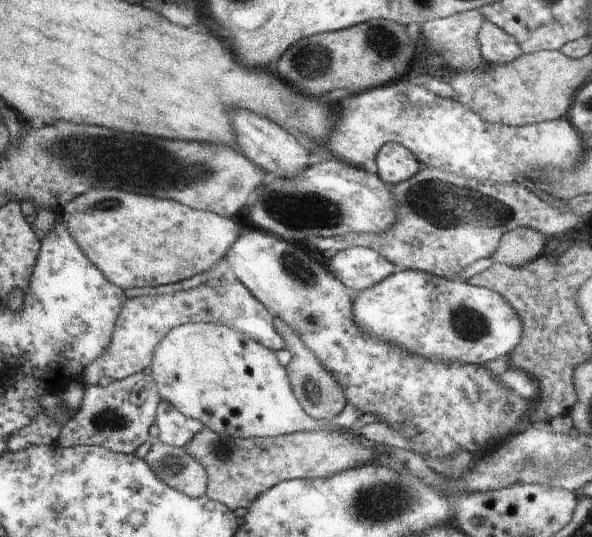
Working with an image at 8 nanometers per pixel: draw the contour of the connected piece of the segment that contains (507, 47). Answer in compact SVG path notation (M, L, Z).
M488 20L480 25L477 37L481 55L489 66L508 64L524 54L514 37Z

